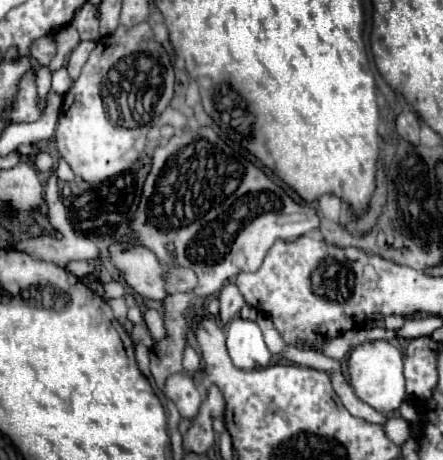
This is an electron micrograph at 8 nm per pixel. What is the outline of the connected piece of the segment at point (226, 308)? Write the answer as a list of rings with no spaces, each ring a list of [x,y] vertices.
[[[229,282],[229,284],[225,284],[225,288],[221,288],[219,302],[221,302],[221,314],[219,316],[221,316],[223,324],[227,324],[229,320],[233,320],[239,314],[239,310],[245,304],[245,298],[241,296],[239,288],[233,282]]]

